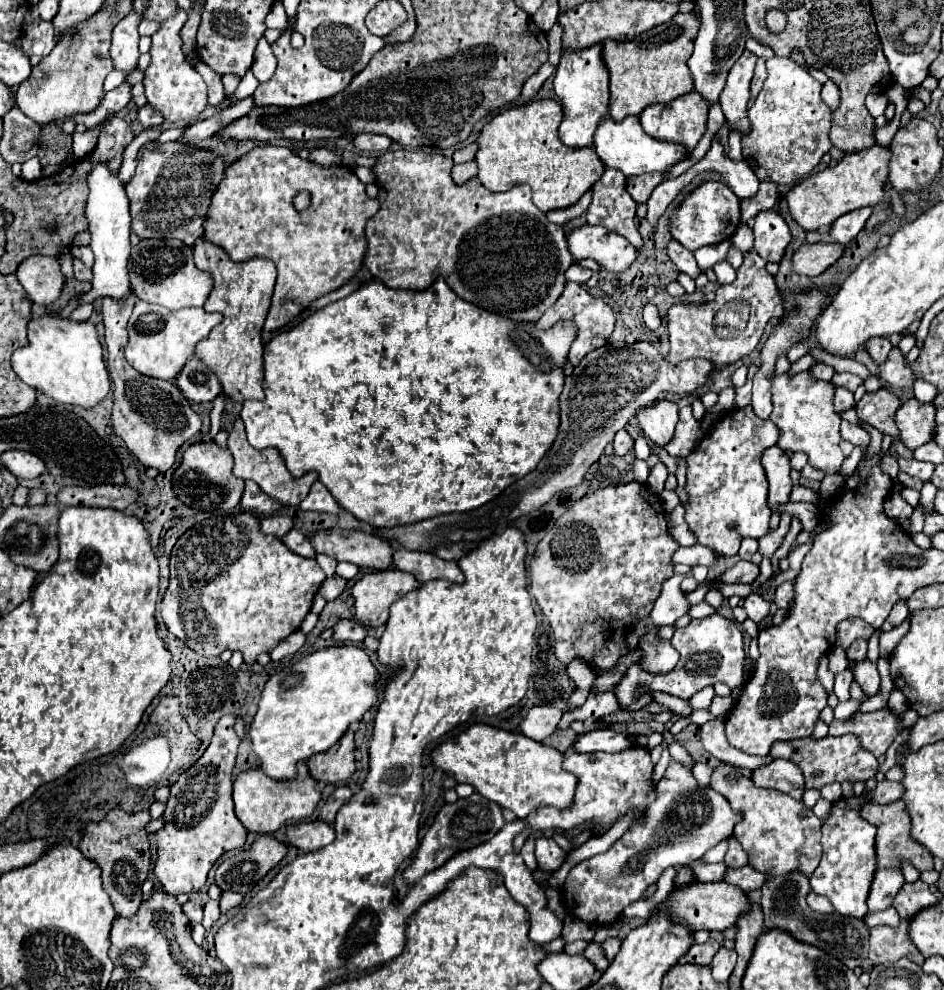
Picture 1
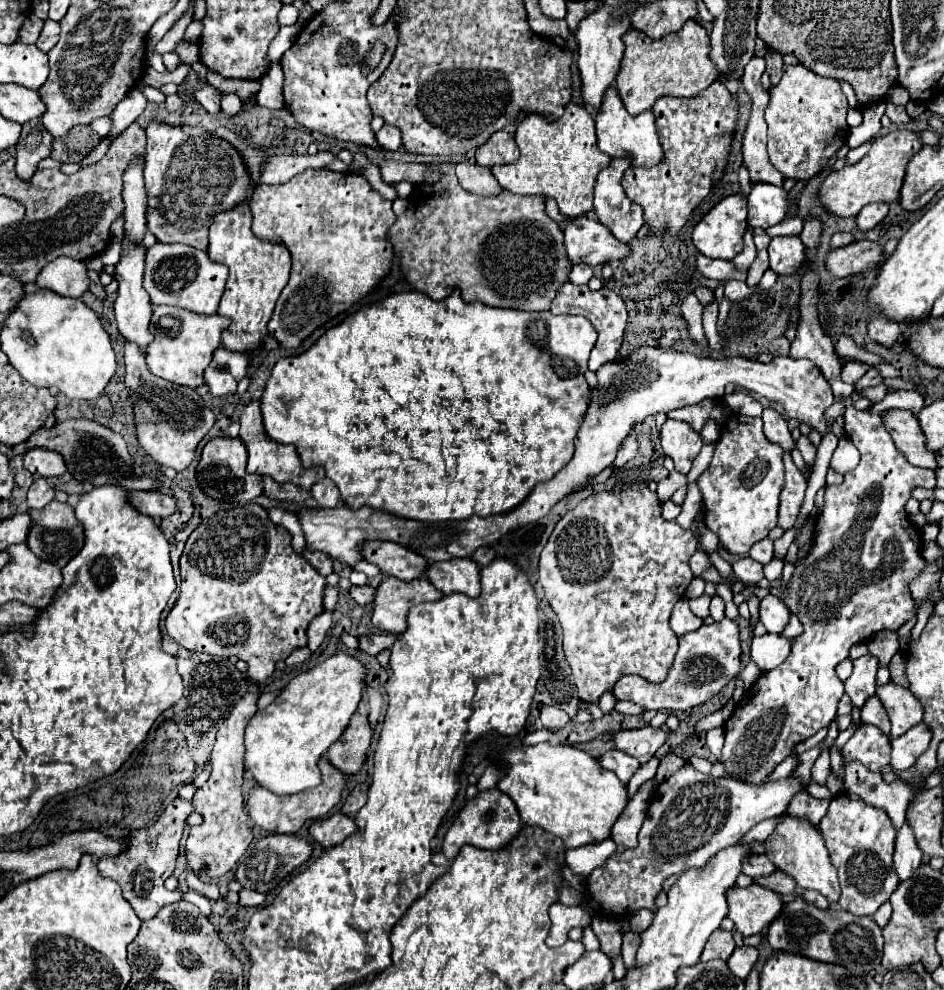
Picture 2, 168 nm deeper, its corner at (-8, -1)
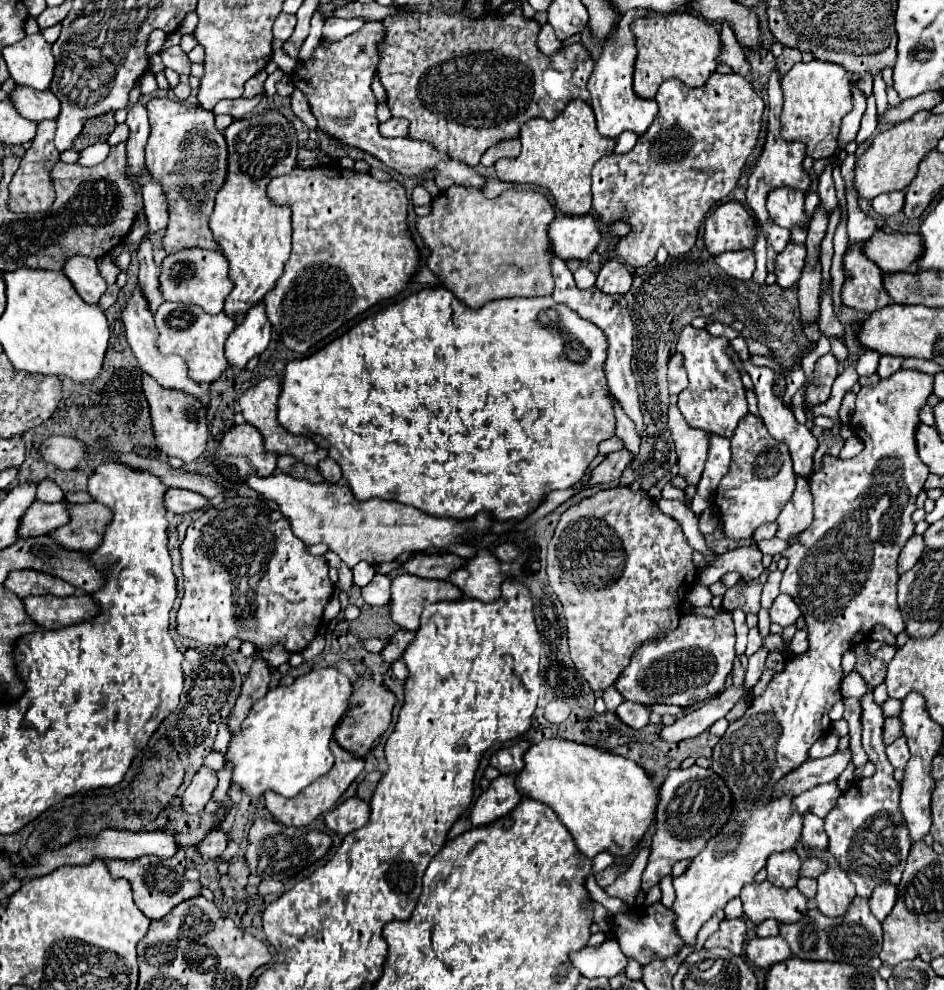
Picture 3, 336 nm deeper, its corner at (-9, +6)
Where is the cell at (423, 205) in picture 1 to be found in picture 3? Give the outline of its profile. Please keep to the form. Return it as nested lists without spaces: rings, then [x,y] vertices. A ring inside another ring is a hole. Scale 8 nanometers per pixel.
[[[452,186],[432,202],[432,212],[418,218],[416,228],[424,244],[430,248],[426,266],[440,278],[454,296],[470,308],[480,308],[486,302],[514,298],[514,296],[550,296],[554,278],[550,274],[552,246],[548,240],[548,226],[554,220],[554,208],[544,194],[506,190],[498,198],[486,198],[478,188]]]

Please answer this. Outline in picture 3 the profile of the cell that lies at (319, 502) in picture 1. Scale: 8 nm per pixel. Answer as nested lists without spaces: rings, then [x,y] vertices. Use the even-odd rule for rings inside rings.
[[[326,458],[326,460],[318,462],[318,470],[320,470],[320,474],[324,476],[326,482],[336,484],[336,482],[340,482],[340,478],[342,478],[342,470],[338,468],[338,464],[336,464],[332,458]]]

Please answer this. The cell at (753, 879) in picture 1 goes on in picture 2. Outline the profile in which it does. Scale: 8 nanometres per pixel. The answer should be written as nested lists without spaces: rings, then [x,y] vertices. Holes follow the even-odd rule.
[[[773,871],[773,875],[769,877],[761,877],[761,879],[753,879],[757,885],[765,887],[765,889],[771,889],[779,895],[791,895],[795,891],[795,881],[789,879],[789,875],[785,875],[783,871]]]

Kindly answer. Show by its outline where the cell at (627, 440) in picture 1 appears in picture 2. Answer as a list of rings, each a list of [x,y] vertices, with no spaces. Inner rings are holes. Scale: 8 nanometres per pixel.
[[[627,435],[625,441],[621,443],[621,449],[617,453],[615,459],[615,467],[623,467],[629,459],[633,459],[637,455],[637,437],[635,435]]]

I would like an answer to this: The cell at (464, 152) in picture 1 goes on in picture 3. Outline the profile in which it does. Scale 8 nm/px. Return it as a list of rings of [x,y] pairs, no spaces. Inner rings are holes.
[[[518,138],[506,140],[506,142],[500,142],[500,144],[492,146],[490,150],[486,150],[486,154],[482,156],[482,166],[492,166],[500,158],[514,158],[518,154],[520,154],[520,140]]]

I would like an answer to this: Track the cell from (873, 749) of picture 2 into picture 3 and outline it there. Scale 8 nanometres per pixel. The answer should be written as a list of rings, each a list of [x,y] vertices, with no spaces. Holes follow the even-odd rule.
[[[886,718],[884,724],[884,744],[892,744],[898,736],[902,736],[902,722],[898,718]]]

